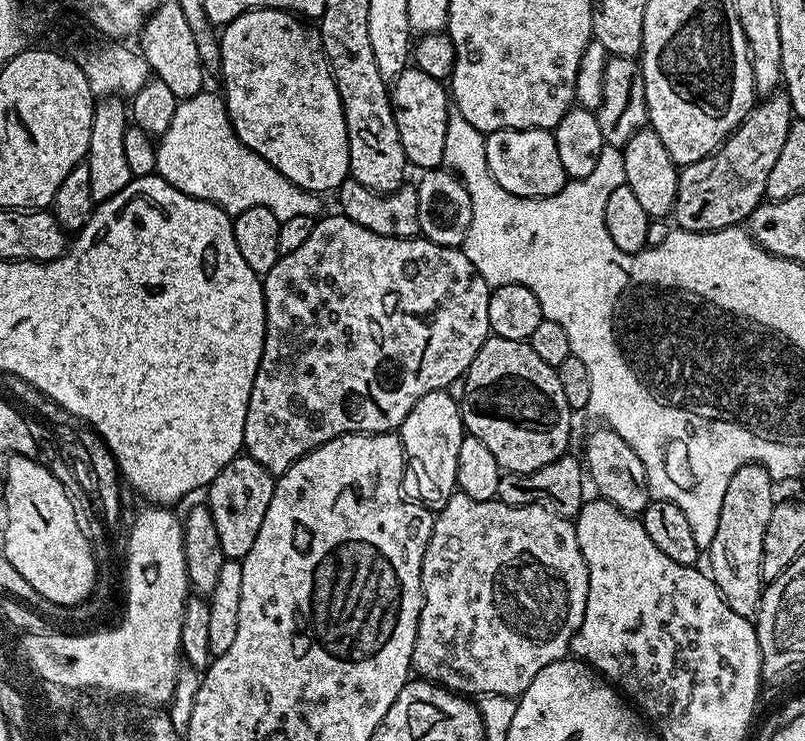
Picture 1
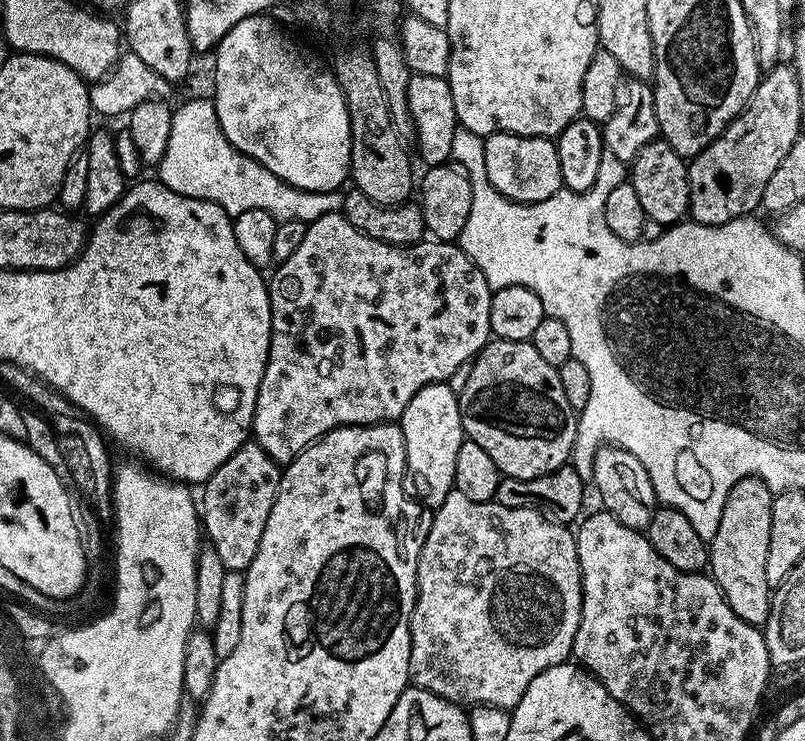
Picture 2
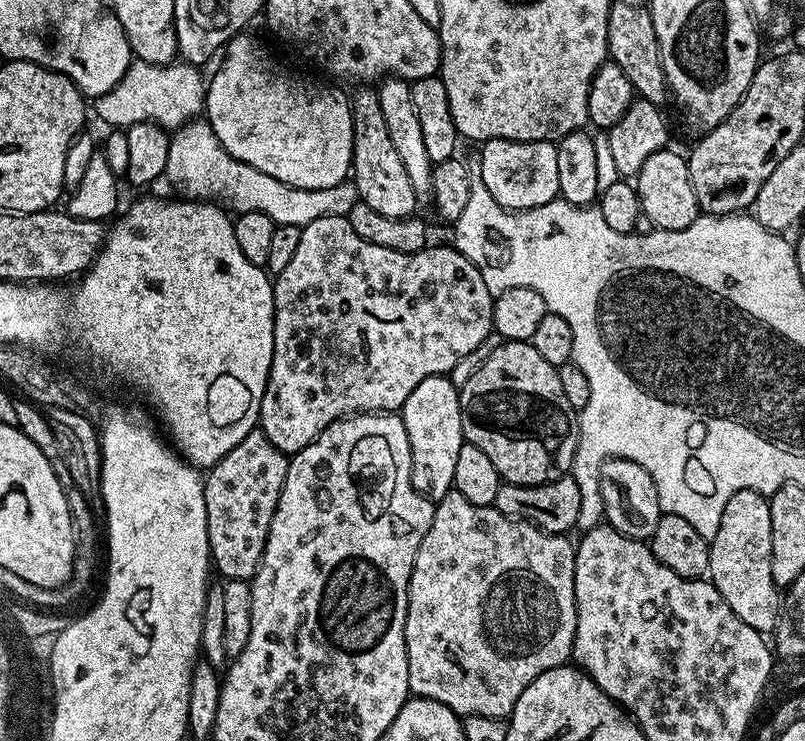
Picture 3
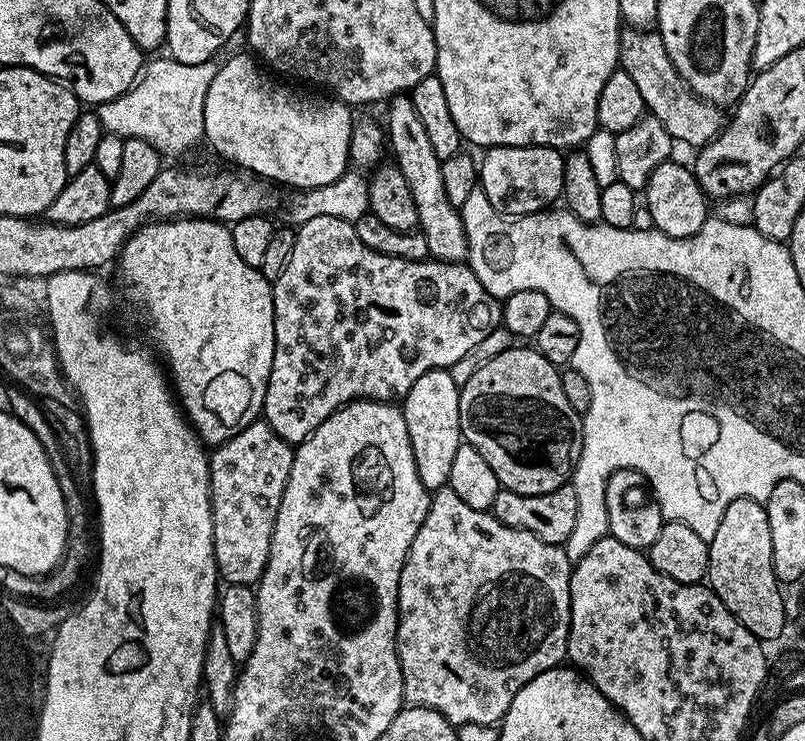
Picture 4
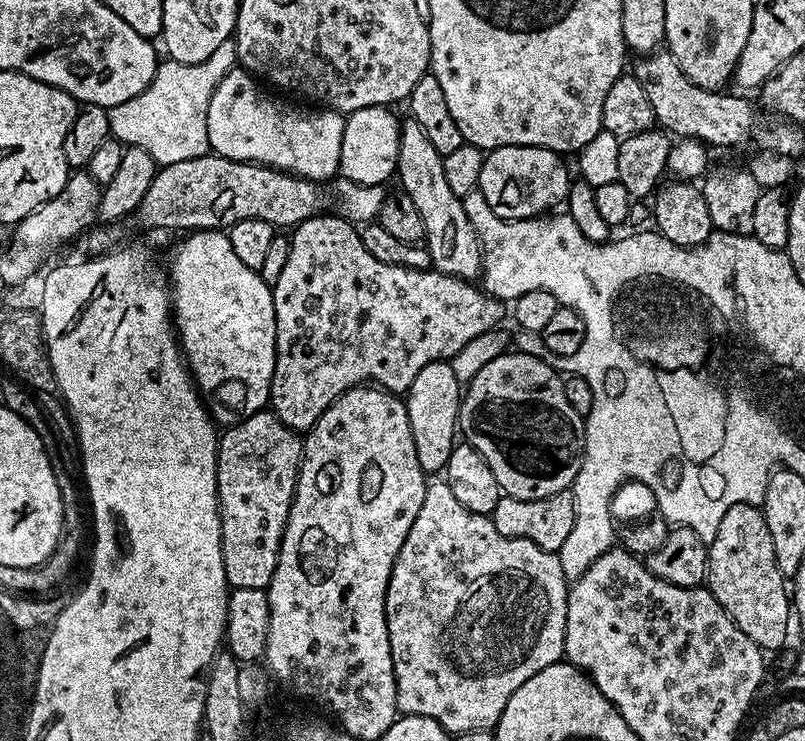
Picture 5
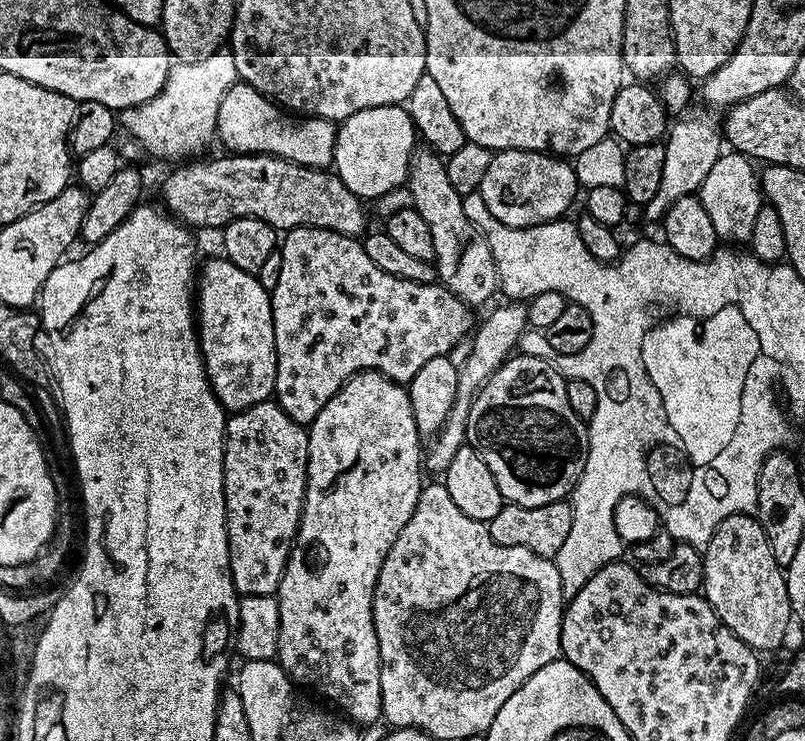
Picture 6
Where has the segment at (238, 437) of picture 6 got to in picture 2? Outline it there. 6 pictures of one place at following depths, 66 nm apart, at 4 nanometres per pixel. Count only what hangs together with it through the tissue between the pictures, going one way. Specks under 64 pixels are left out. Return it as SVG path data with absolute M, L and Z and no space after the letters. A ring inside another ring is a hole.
M246 442L204 481L202 532L229 571L247 571L254 554L258 554L258 542L262 542L262 530L266 530L266 518L270 518L270 506L274 506L278 494L281 471L281 465L262 446Z

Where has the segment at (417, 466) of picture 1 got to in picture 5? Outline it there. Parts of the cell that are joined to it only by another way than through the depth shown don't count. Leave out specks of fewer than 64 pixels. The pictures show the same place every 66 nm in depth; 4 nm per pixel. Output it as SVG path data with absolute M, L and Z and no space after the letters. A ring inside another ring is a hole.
M449 361L430 362L418 370L418 378L408 387L406 403L410 418L410 434L418 454L418 466L425 474L443 473L450 462L450 454L458 443L462 384L454 376Z

